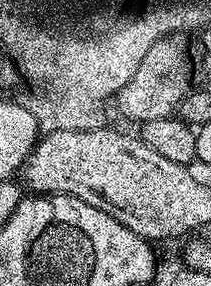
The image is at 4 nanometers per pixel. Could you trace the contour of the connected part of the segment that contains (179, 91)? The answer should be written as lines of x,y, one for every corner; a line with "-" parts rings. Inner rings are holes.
170,34
155,42
147,54
143,54
143,62
139,62
139,70
135,70
135,78
119,90
115,105
129,120
137,120
138,125
152,120
168,120
174,115
181,101
189,95
189,68
185,65
185,39
181,34

